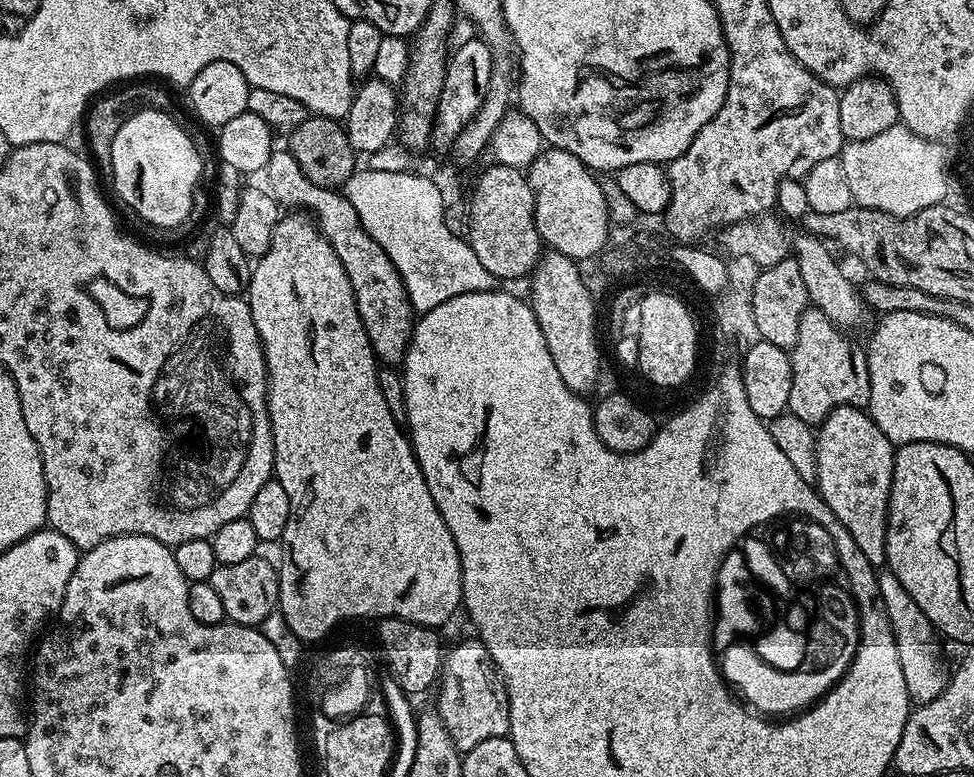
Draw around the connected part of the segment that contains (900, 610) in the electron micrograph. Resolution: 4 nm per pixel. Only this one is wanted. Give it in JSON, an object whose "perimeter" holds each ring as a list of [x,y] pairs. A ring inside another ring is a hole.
{"perimeter":[[[887,570],[878,574],[879,589],[882,590],[882,602],[886,606],[894,630],[895,644],[898,646],[898,658],[902,664],[902,674],[906,681],[909,697],[918,704],[933,701],[941,693],[948,681],[948,670],[945,670],[942,658],[936,650],[934,629],[914,598],[907,594],[905,588],[892,572]]]}

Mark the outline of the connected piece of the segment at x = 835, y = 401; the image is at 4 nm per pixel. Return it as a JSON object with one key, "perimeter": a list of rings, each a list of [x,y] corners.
{"perimeter":[[[809,306],[798,322],[798,342],[790,349],[792,381],[787,411],[802,422],[818,426],[835,408],[849,404],[864,408],[870,398],[868,358],[819,308]]]}

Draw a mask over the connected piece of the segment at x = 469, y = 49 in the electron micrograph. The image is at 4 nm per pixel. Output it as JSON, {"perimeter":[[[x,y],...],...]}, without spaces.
{"perimeter":[[[479,38],[459,45],[456,53],[447,57],[447,72],[445,81],[442,82],[441,94],[436,100],[436,111],[432,117],[432,136],[430,148],[436,152],[451,153],[454,142],[462,130],[478,114],[478,108],[482,106],[482,98],[486,98],[486,89],[490,86],[490,66],[492,55],[490,46]]]}

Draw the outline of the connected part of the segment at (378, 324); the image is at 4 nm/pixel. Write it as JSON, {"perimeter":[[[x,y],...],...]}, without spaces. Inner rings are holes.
{"perimeter":[[[288,150],[273,151],[262,176],[263,179],[268,179],[267,191],[272,193],[272,197],[281,209],[310,210],[316,227],[334,247],[334,252],[338,254],[350,278],[351,286],[355,290],[359,317],[362,318],[367,337],[371,340],[372,351],[383,363],[399,363],[408,348],[408,340],[414,327],[412,304],[409,302],[408,291],[401,282],[397,268],[390,262],[389,256],[378,242],[366,233],[358,218],[358,210],[354,210],[347,196],[337,189],[323,188],[310,182]]]}

